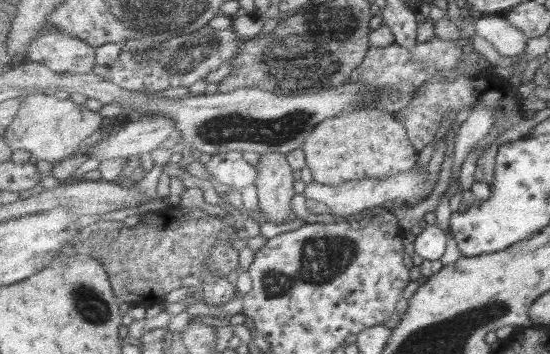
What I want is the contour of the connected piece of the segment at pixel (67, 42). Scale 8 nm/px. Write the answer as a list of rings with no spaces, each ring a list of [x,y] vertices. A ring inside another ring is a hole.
[[[47,29],[29,47],[28,61],[47,65],[56,74],[90,73],[97,65],[96,47],[79,37]]]

